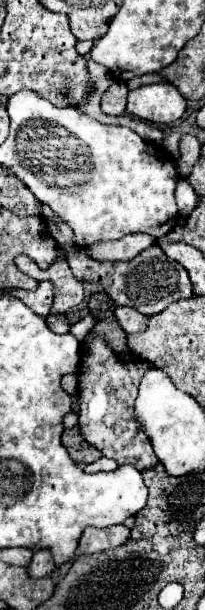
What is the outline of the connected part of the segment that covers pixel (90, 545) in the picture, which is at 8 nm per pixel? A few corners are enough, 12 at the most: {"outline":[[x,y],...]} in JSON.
{"outline":[[126,526],[86,528],[78,552],[94,554],[126,544]]}

